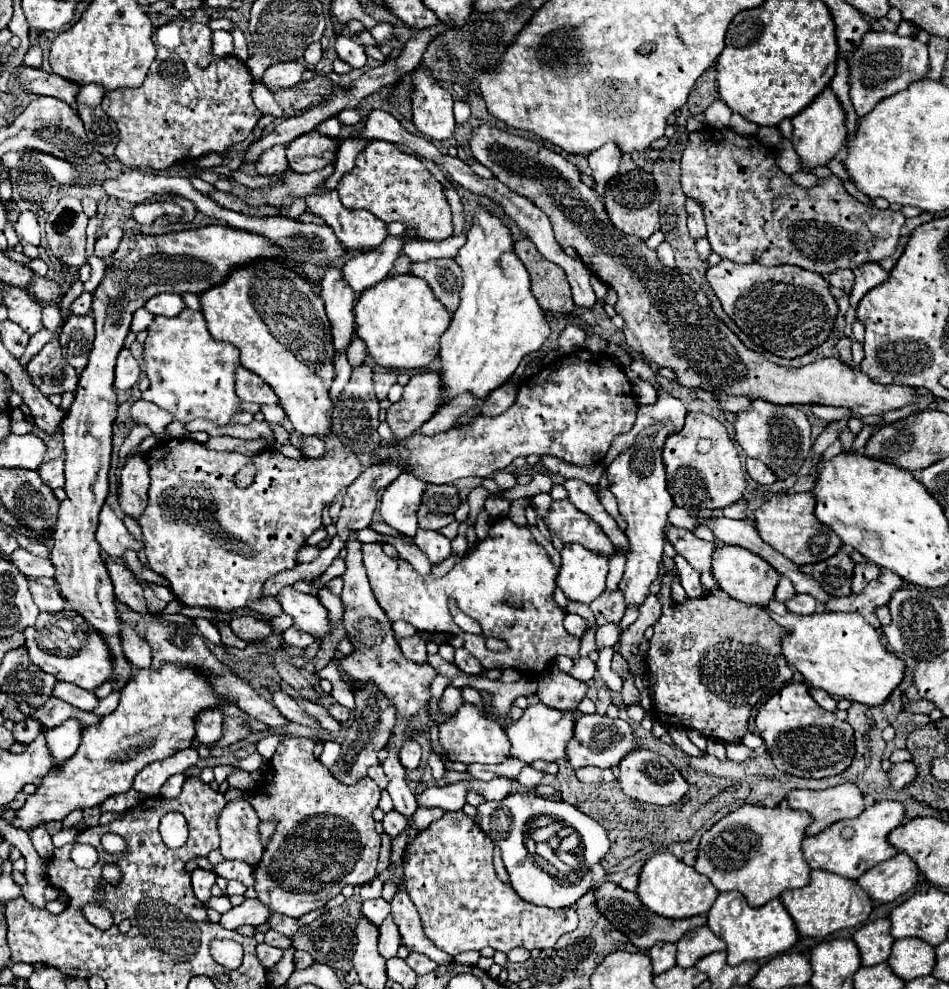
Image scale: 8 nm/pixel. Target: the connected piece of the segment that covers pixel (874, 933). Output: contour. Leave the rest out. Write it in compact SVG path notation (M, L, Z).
M889 918L873 920L853 934L853 942L861 952L863 966L875 966L889 958L895 938L889 934Z

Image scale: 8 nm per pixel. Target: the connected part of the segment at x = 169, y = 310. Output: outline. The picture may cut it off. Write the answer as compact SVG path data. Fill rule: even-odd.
M163 294L163 296L155 296L151 300L147 300L145 308L151 312L151 314L161 314L161 316L177 316L183 308L185 308L185 302L181 296L171 296L171 294Z

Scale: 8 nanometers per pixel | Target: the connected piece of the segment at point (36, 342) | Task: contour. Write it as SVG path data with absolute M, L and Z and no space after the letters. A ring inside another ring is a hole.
M41 330L37 334L31 336L27 350L25 351L23 356L19 358L21 365L27 366L29 360L31 360L31 358L35 354L37 354L44 347L44 345L50 341L50 339L58 338L59 335L60 335L59 332L53 333L50 332L49 330L43 330L42 332Z

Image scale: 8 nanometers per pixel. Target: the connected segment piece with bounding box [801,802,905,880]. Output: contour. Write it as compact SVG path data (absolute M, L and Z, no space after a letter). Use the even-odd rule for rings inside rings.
M875 802L853 820L841 820L837 824L823 828L823 832L805 838L801 844L807 864L813 870L827 870L843 878L857 880L875 864L889 860L891 856L897 854L897 850L887 842L887 834L901 824L905 816L903 812L905 812L903 804L899 802Z

